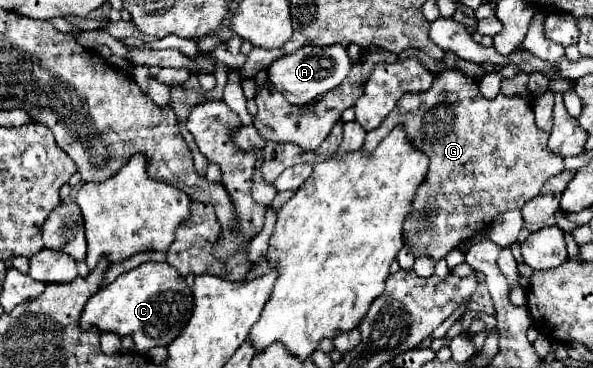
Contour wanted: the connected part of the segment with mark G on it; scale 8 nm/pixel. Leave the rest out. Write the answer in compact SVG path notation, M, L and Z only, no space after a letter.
M455 68L437 74L433 86L427 92L405 94L397 102L393 112L385 118L385 122L381 122L377 130L367 132L363 152L371 154L395 126L403 126L407 138L413 142L413 148L429 156L425 184L417 188L413 210L409 212L409 218L405 218L403 224L405 244L409 244L411 254L415 258L427 256L433 262L445 258L461 242L473 238L475 234L487 232L485 228L489 228L501 212L521 210L525 202L539 194L541 186L549 178L565 170L561 154L549 154L549 134L537 128L533 110L529 108L527 100L519 96L509 98L503 94L499 94L493 100L487 100L479 94L477 80Z

